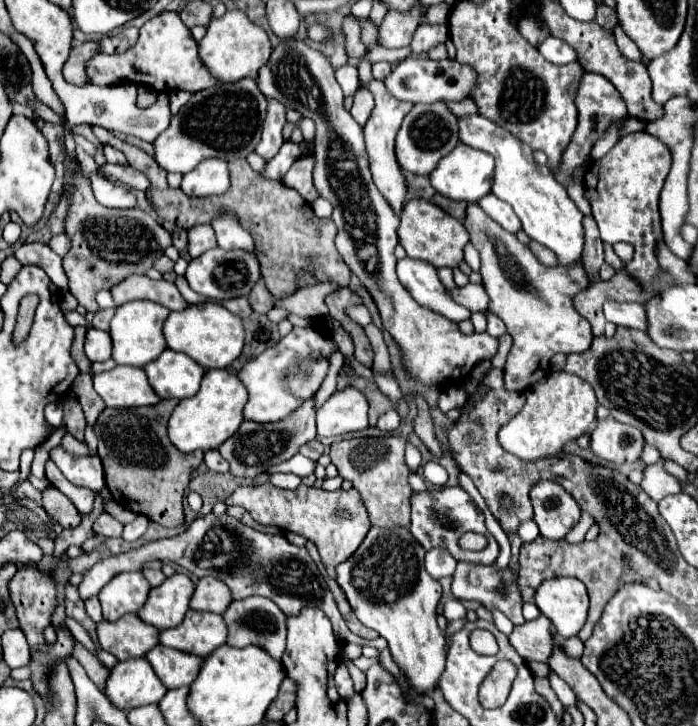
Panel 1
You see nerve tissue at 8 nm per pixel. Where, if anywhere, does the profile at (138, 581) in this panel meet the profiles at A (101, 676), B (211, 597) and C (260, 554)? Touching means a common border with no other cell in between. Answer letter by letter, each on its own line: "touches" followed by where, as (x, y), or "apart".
A: apart
B: apart
C: touches (114, 576)

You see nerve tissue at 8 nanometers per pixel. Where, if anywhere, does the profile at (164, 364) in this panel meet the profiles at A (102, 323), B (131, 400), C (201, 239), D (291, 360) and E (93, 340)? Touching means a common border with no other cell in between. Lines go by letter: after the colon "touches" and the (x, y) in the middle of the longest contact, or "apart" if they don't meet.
A: apart
B: touches (150, 384)
C: apart
D: apart
E: apart

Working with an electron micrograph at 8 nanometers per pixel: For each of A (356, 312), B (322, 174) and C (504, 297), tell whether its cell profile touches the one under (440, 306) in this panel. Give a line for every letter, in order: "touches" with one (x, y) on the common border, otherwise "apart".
A: apart
B: touches (419, 302)
C: apart

